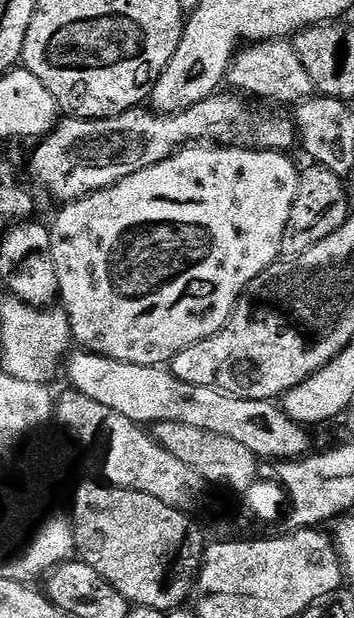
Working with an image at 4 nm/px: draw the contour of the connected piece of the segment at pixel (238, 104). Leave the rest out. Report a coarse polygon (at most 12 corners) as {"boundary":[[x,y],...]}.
{"boundary":[[218,91],[177,113],[66,116],[33,177],[60,203],[194,143],[289,151],[292,116]]}

